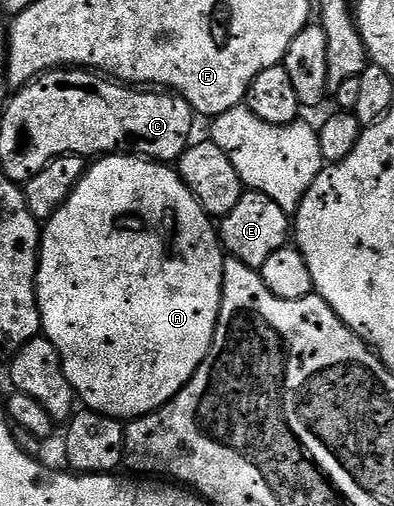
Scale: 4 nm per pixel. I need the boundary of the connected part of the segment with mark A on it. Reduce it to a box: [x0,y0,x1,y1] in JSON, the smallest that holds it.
[35,154,225,420]

